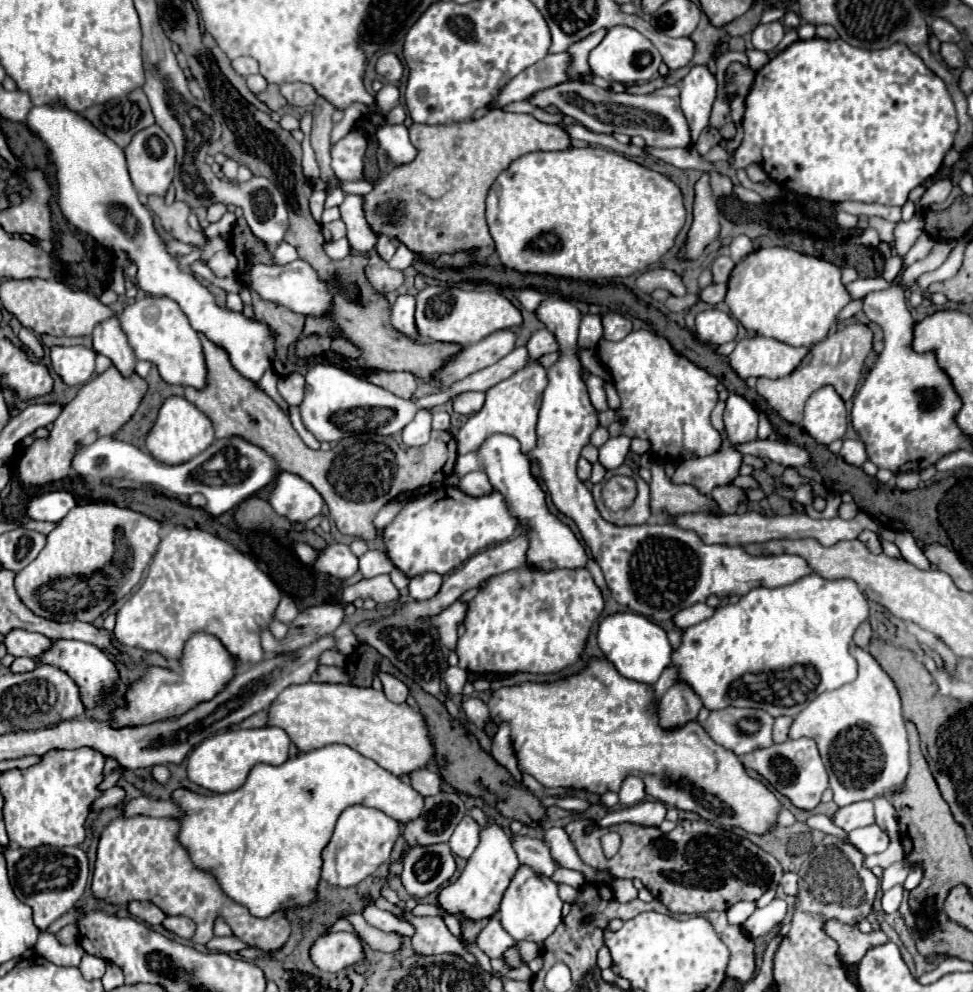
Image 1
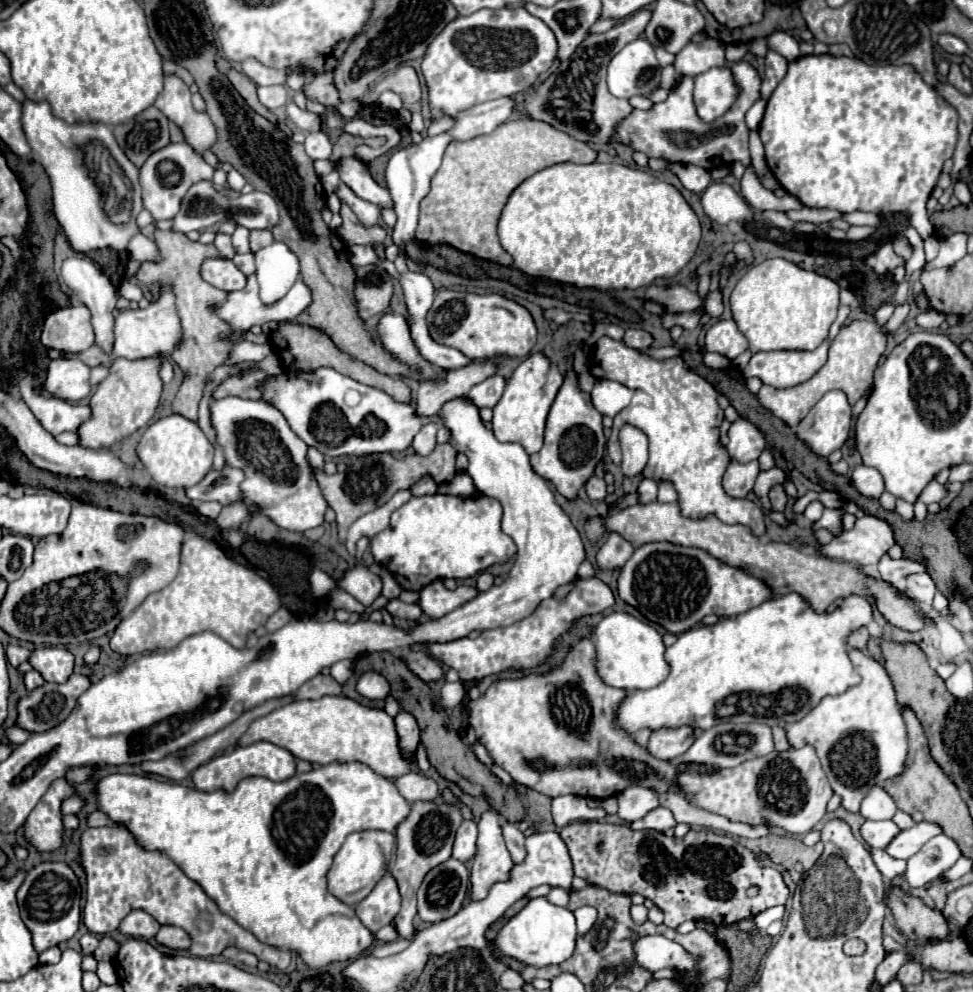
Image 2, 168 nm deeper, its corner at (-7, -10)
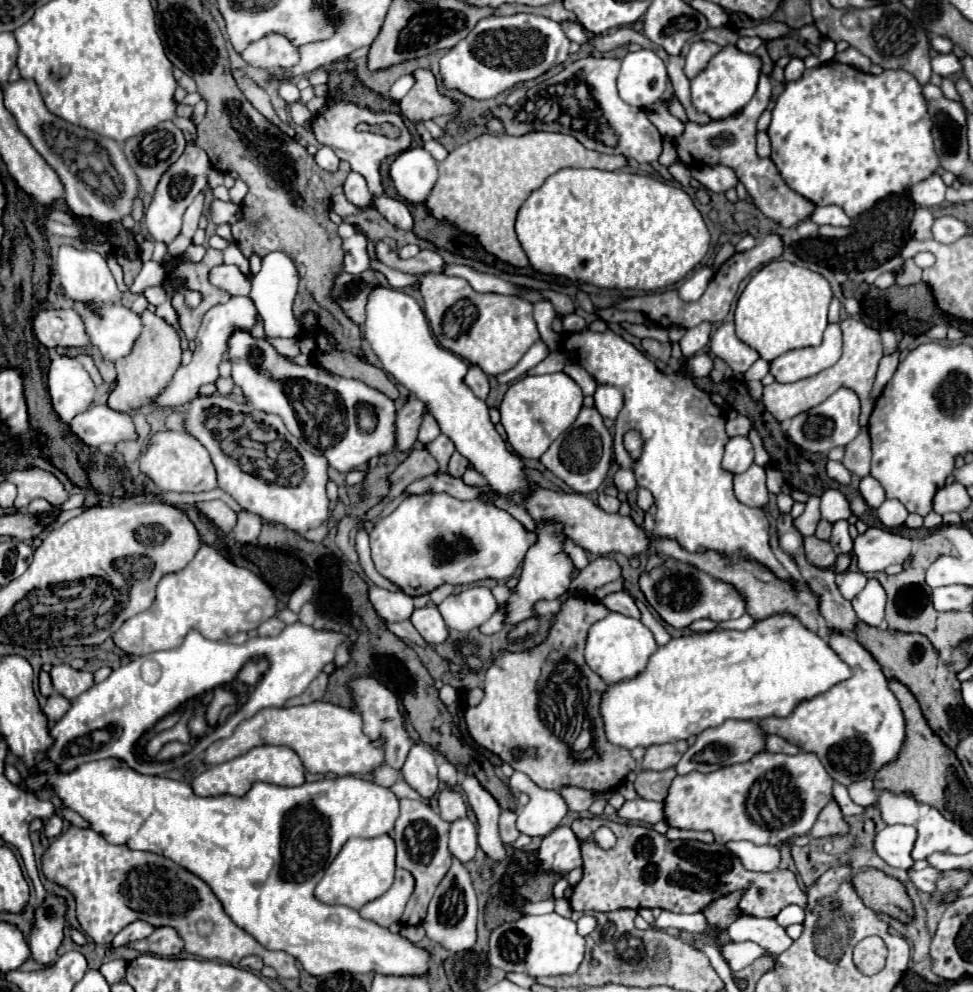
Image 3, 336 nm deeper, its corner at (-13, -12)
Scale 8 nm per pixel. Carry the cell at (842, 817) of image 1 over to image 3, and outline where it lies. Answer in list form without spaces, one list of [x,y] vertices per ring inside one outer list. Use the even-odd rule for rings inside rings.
[[[885,826],[875,834],[875,852],[893,868],[911,870],[911,848],[915,842],[917,830],[913,826]]]

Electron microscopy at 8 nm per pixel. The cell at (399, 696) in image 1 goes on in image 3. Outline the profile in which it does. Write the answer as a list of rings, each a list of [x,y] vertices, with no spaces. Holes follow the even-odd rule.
[[[413,738],[413,746],[401,770],[403,770],[405,782],[411,788],[415,788],[421,796],[431,798],[439,790],[437,762],[435,762],[433,750],[427,750],[417,738]]]

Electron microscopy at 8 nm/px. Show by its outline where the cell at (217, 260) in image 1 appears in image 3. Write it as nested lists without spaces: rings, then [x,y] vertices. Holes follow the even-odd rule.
[[[215,266],[209,272],[209,282],[225,292],[229,292],[231,296],[249,296],[251,292],[251,280],[247,276],[243,276],[239,272],[239,268],[235,266]]]

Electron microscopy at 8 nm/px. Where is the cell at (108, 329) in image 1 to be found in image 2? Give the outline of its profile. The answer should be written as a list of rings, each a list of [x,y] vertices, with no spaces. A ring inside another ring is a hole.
[[[77,256],[67,258],[61,266],[61,278],[63,278],[66,286],[71,288],[68,296],[72,304],[80,303],[89,308],[97,346],[101,346],[109,354],[111,346],[113,346],[113,312],[115,312],[115,304],[117,304],[117,298],[119,298],[119,290],[113,286],[111,278],[89,258],[77,258]],[[73,294],[75,294],[77,300],[73,298]]]

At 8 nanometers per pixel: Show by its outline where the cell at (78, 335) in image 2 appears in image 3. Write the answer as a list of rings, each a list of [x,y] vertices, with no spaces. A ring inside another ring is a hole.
[[[39,310],[33,320],[33,330],[45,348],[83,348],[91,342],[85,322],[75,310]]]

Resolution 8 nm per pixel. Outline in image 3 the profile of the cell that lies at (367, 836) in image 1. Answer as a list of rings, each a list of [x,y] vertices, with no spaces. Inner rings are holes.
[[[391,836],[351,838],[345,842],[337,858],[327,868],[323,880],[315,888],[315,896],[327,904],[343,904],[359,910],[363,904],[379,898],[393,884],[396,871],[396,847]]]

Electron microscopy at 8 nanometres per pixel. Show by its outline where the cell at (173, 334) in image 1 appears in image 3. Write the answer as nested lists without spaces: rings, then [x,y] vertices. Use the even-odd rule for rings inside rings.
[[[75,304],[75,310],[83,316],[91,344],[97,346],[105,360],[119,360],[131,354],[135,340],[141,334],[141,316],[123,304],[107,304],[101,316],[87,312],[83,304]]]

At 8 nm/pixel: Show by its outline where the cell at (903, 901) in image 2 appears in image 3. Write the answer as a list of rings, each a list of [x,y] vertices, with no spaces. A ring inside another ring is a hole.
[[[871,868],[867,872],[859,872],[853,884],[863,902],[875,912],[889,914],[891,918],[903,924],[909,924],[913,920],[913,900],[909,898],[905,886],[897,878],[891,878],[881,870]]]

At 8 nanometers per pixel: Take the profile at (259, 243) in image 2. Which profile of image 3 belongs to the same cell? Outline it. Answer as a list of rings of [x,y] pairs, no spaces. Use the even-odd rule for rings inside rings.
[[[213,200],[211,204],[211,220],[215,224],[235,224],[243,218],[241,214],[241,206],[239,204],[233,204],[233,202],[219,202],[219,200]]]

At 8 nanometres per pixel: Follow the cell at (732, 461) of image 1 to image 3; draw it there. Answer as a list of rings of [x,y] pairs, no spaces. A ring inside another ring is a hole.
[[[753,464],[747,472],[735,474],[733,478],[735,496],[739,502],[747,506],[765,506],[767,504],[767,488],[765,488],[765,470]]]

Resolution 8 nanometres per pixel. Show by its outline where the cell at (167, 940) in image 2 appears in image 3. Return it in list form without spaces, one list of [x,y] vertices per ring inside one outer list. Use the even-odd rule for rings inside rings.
[[[161,926],[161,928],[155,928],[155,932],[149,938],[135,942],[133,948],[139,952],[157,954],[157,956],[179,956],[183,952],[183,938],[175,928]]]

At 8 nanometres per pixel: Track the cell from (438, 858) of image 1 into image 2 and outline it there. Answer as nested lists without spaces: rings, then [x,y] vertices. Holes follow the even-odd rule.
[[[449,858],[435,866],[423,880],[417,892],[419,918],[435,924],[453,918],[465,900],[469,887],[469,870],[463,862]]]

